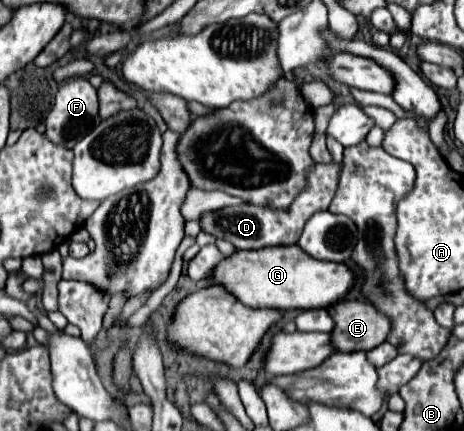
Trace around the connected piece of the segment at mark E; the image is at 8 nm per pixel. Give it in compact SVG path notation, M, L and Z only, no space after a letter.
M341 300L329 306L329 316L335 322L331 338L337 352L367 352L385 342L391 330L389 320L373 304L361 300Z

